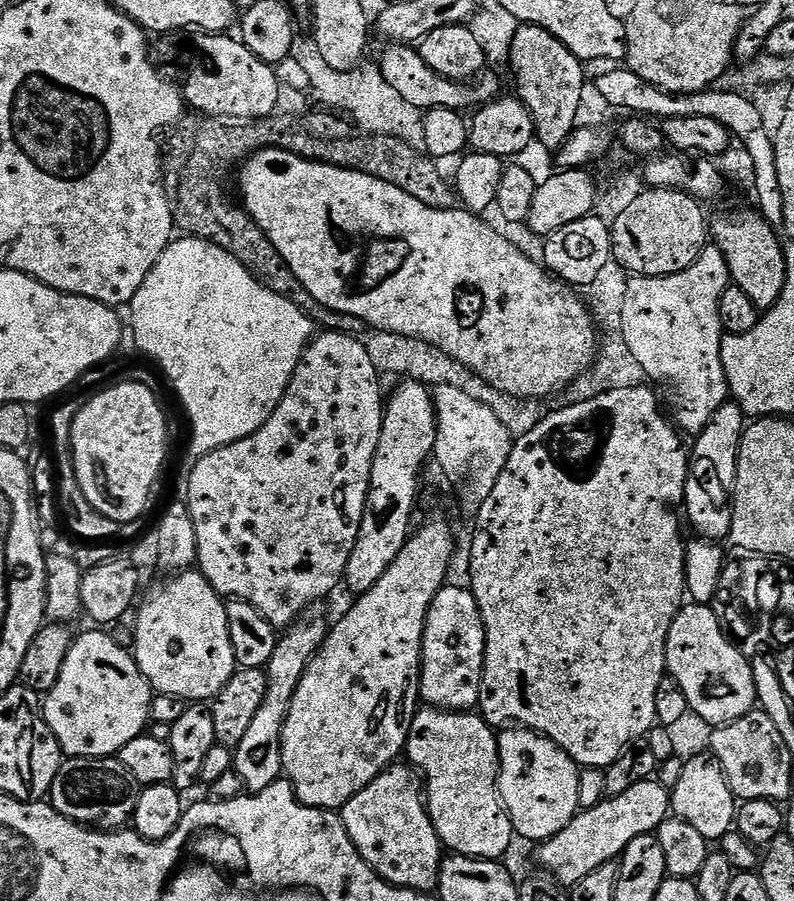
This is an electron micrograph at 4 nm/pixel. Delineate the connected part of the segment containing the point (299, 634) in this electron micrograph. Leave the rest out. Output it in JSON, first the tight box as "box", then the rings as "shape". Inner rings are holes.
{"box":[234,620,326,794],"shape":[[[320,620],[297,622],[277,639],[276,649],[267,666],[268,685],[266,698],[262,698],[262,707],[250,721],[250,727],[234,749],[234,771],[244,783],[244,792],[251,794],[266,790],[271,784],[281,779],[284,763],[282,762],[282,730],[290,714],[290,702],[302,682],[302,674],[308,669],[308,663],[316,657],[317,650],[324,645],[326,624]]]}

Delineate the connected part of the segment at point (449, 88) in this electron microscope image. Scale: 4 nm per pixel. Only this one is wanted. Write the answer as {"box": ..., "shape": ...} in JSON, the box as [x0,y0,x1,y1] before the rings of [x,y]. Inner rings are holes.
{"box":[378,42,497,112],"shape":[[[395,42],[389,43],[387,47],[388,49],[381,54],[380,61],[378,61],[382,78],[389,84],[391,90],[394,90],[403,100],[421,110],[449,108],[460,112],[465,110],[464,108],[470,107],[469,109],[471,109],[477,103],[477,101],[475,102],[476,96],[480,102],[488,102],[497,95],[496,84],[492,80],[477,79],[475,92],[471,88],[473,86],[471,83],[463,80],[447,80],[442,74],[438,74],[430,66],[426,66],[426,62],[415,47]]]}

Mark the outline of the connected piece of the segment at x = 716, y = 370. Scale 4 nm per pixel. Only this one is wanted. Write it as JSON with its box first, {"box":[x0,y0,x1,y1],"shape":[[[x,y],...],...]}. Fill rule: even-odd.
{"box":[621,246,730,434],"shape":[[[705,246],[702,254],[686,270],[669,276],[632,276],[626,286],[626,298],[622,307],[621,318],[632,352],[647,369],[649,381],[657,380],[665,384],[672,393],[668,400],[672,403],[670,416],[675,427],[681,433],[698,434],[718,414],[723,404],[729,403],[728,379],[720,357],[720,295],[730,286],[730,277],[726,258],[722,250],[714,246]]]}

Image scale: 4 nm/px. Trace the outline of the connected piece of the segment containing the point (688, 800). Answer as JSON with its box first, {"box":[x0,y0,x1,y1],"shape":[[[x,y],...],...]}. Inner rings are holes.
{"box":[670,754,737,842],"shape":[[[707,754],[684,761],[682,778],[678,778],[670,790],[670,812],[675,819],[690,822],[690,826],[694,826],[702,838],[718,842],[727,832],[733,831],[737,811],[737,798],[715,756]]]}

